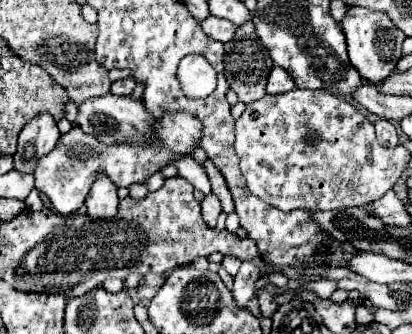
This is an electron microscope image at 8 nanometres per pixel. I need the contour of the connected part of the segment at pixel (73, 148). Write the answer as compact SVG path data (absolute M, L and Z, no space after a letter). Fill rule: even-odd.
M185 111L177 113L165 113L163 121L157 123L157 141L147 143L147 149L135 147L135 145L103 145L101 141L93 139L91 135L83 133L77 125L59 137L55 149L41 157L35 169L35 187L45 193L53 207L61 215L69 215L71 211L77 211L91 189L91 181L97 171L105 171L111 181L119 187L129 187L133 183L143 183L145 177L157 173L163 165L169 163L173 155L187 155L197 145L197 139L201 135L201 123Z

